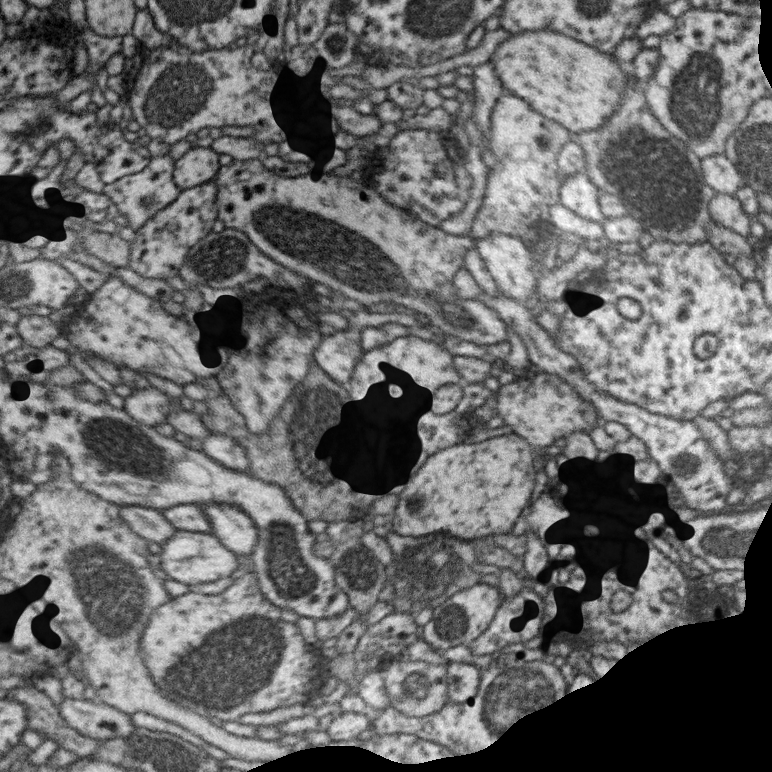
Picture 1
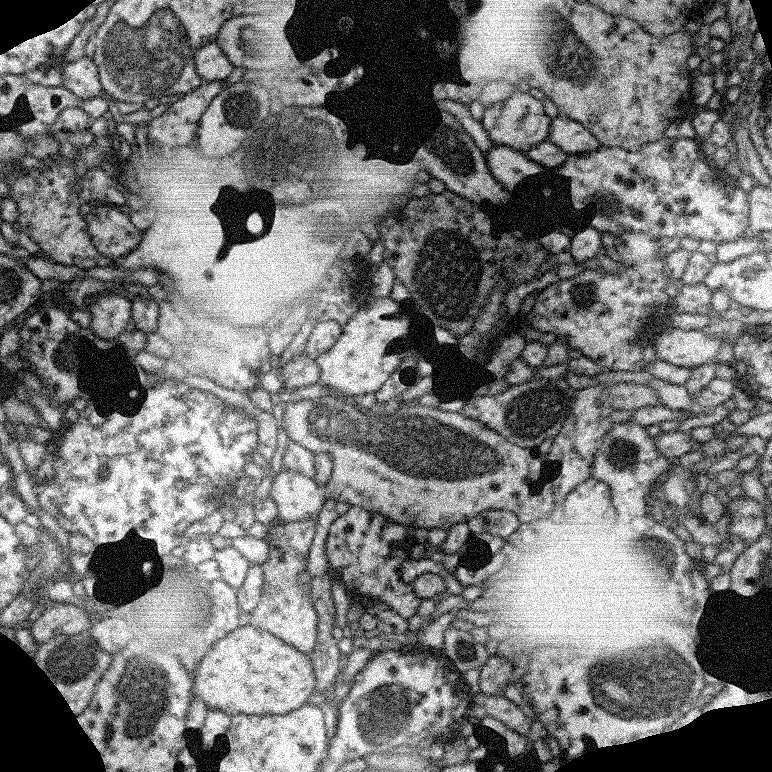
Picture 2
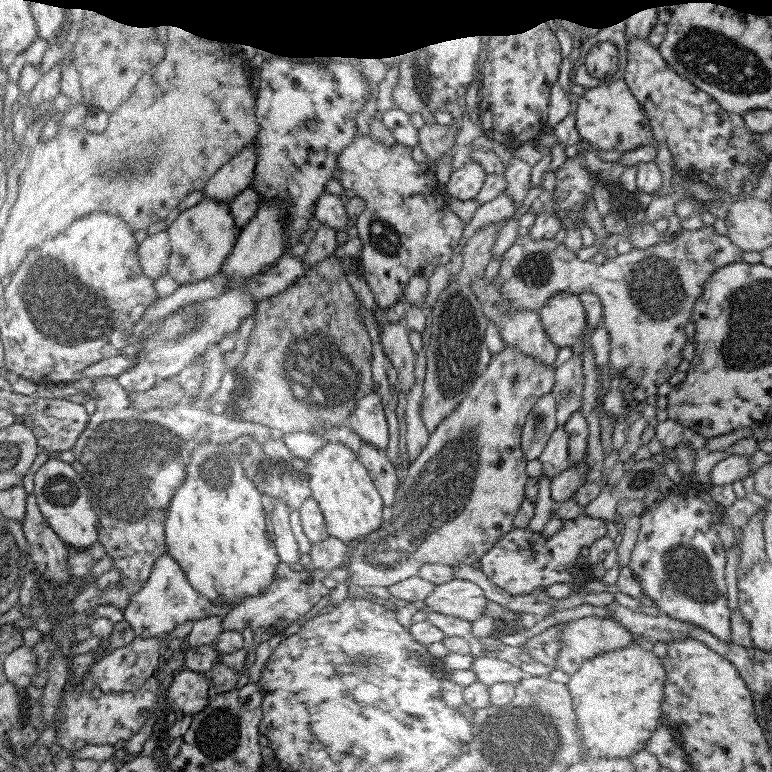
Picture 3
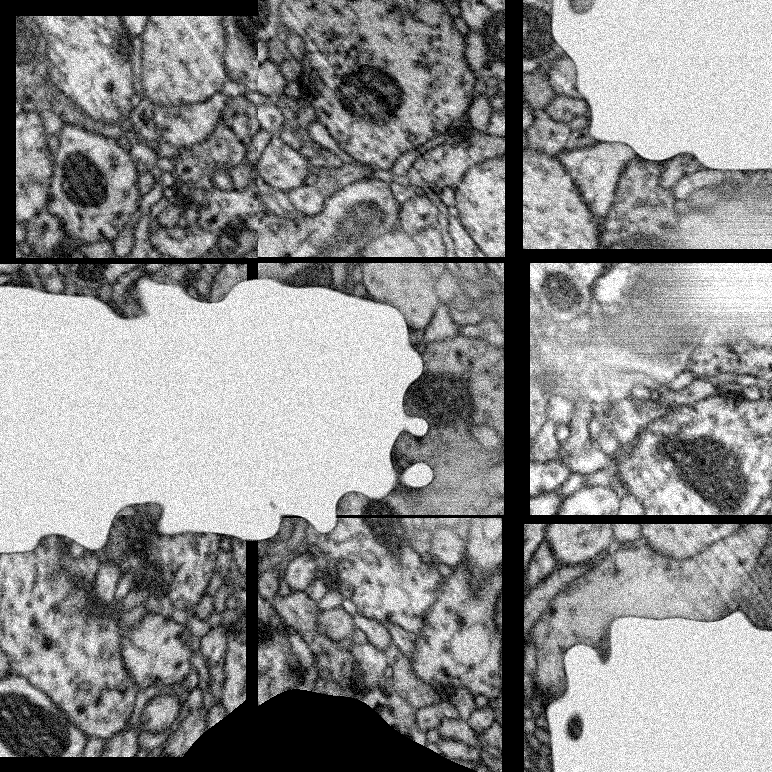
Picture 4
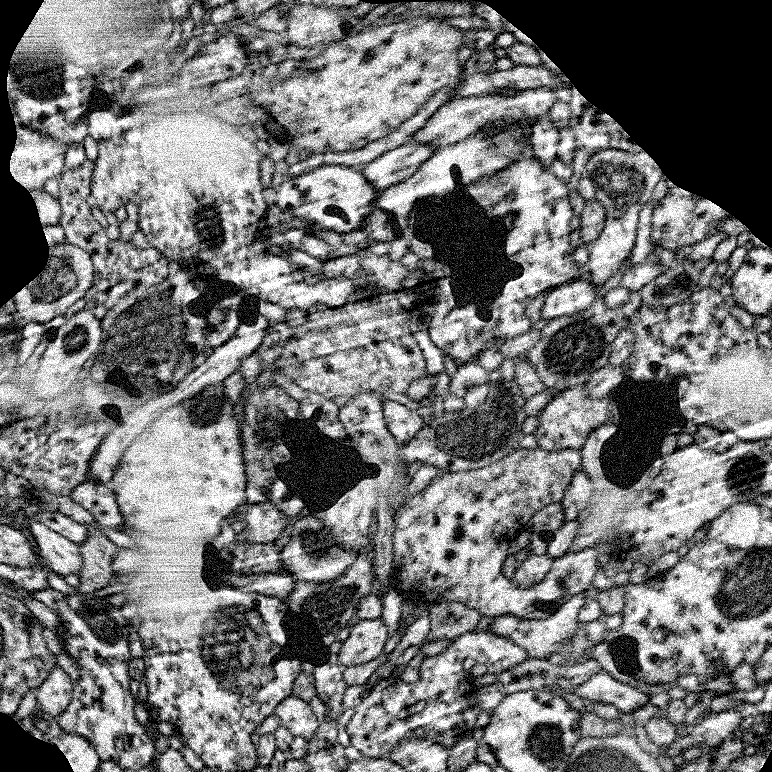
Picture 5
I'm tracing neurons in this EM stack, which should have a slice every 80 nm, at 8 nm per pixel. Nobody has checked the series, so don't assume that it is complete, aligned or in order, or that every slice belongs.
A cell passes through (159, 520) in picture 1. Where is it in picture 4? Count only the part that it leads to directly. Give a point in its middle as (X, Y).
(532, 607)

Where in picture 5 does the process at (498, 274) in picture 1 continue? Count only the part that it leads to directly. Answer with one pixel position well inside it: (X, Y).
(368, 639)

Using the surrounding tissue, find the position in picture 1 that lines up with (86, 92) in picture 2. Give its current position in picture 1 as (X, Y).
(582, 680)

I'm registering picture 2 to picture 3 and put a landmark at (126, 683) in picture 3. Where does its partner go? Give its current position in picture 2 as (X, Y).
(95, 236)

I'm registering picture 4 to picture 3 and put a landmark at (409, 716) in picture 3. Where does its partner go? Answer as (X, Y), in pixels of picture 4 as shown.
(327, 33)

